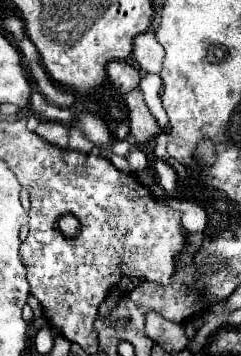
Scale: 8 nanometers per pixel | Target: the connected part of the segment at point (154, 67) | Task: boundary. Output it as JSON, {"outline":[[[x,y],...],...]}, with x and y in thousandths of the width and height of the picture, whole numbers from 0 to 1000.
{"outline":[[[627,84],[577,96],[560,107],[560,135],[552,135],[552,169],[577,191],[627,208],[660,208],[668,197],[668,169],[676,169],[676,135],[651,118],[643,96]]]}

